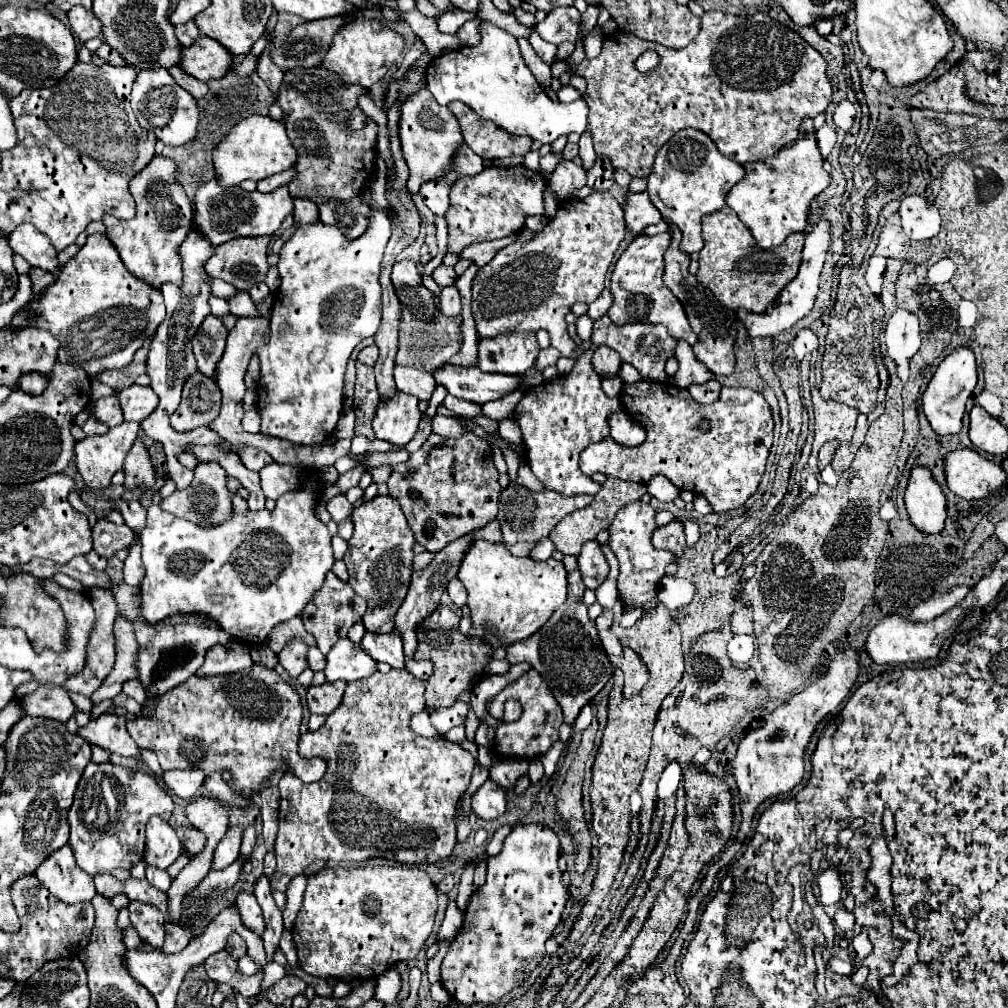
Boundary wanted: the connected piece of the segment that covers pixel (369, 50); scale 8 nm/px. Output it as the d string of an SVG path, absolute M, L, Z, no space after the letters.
M355 20L353 24L345 24L335 36L329 46L329 52L323 58L323 68L337 74L345 84L357 84L363 88L371 88L377 80L381 80L389 66L395 64L395 60L403 52L403 38L387 28L381 26L377 20Z

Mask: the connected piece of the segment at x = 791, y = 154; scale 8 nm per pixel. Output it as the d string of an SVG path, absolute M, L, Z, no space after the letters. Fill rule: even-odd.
M805 118L801 122L801 130L799 130L799 138L785 146L781 152L777 152L773 158L765 160L765 162L749 162L743 166L745 168L745 178L735 184L731 190L729 190L729 196L727 196L727 206L731 210L737 212L737 216L741 218L741 222L751 230L757 246L761 246L763 250L769 250L769 248L775 248L775 246L781 246L785 242L785 238L793 232L805 232L807 228L807 210L809 210L809 204L811 200L821 194L827 186L829 186L829 174L825 172L823 168L823 158L819 154L819 148L817 148L817 140L815 140L815 128L813 128L813 120L811 118Z

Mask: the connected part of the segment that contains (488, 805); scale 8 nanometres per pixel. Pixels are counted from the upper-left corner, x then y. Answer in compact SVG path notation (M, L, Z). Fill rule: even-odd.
M487 780L471 798L471 810L481 820L495 820L501 814L505 814L505 808L507 808L505 790L493 780Z

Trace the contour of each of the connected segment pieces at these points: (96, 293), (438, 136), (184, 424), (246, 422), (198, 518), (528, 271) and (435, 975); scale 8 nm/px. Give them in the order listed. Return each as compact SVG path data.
M91 234L79 254L61 270L57 280L27 308L27 328L49 330L61 344L57 360L75 368L85 366L83 370L89 378L131 364L133 354L155 334L165 318L161 292L141 284L141 280L129 274L105 234Z
M427 88L417 92L417 96L409 96L409 102L405 102L401 106L399 138L401 138L401 146L403 146L403 156L411 170L409 184L407 184L411 194L419 194L419 190L425 182L443 178L451 170L451 162L453 162L459 146L465 144L453 112L449 112L447 106L441 106L439 102L435 102L433 96L429 96Z
M195 372L183 388L183 398L177 412L171 416L171 426L177 432L189 432L211 424L221 410L221 390L215 380Z
M251 410L251 412L245 412L243 420L241 420L241 426L245 432L251 432L251 434L257 434L259 432L259 412L257 410Z
M201 462L197 468L195 468L195 478L191 482L189 488L185 490L177 490L173 492L169 498L161 500L161 508L179 516L179 518L185 518L185 520L191 520L195 524L201 524L201 526L213 526L213 524L219 524L221 520L227 520L231 514L233 514L233 506L231 506L231 498L229 498L229 490L225 486L225 478L227 478L227 472L217 464L217 462Z
M591 192L583 200L565 200L559 204L557 214L553 220L547 222L547 226L531 240L515 242L511 246L505 246L497 252L497 256L479 268L477 276L473 278L471 292L473 292L473 318L477 322L477 336L481 338L495 338L499 334L509 332L537 332L547 330L553 348L561 352L561 356L577 358L575 350L577 344L569 338L565 316L571 312L571 306L577 302L593 302L601 294L603 280L607 274L607 268L613 260L613 254L617 246L621 244L625 234L625 220L623 220L623 208L617 204L617 200L609 192Z
M441 946L441 950L437 952L437 956L433 956L429 962L427 962L427 976L429 976L429 982L435 984L439 982L439 966L441 966L441 960L445 956L445 946Z

